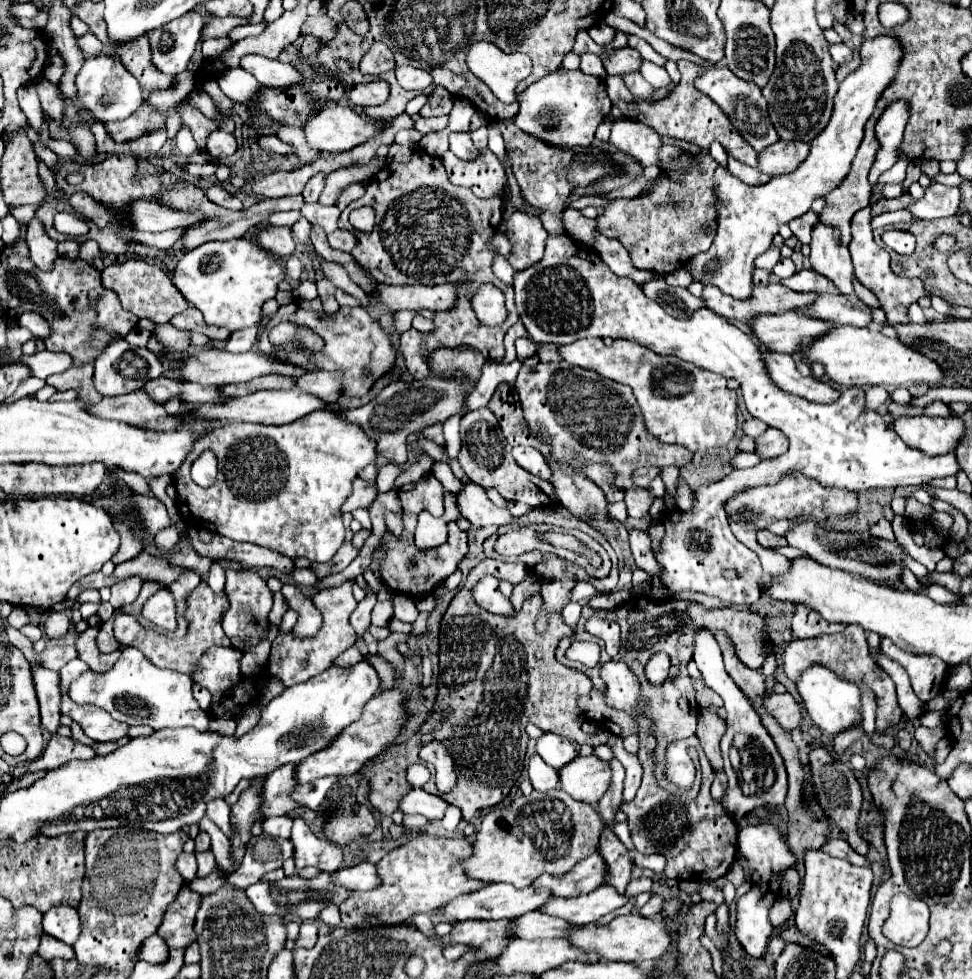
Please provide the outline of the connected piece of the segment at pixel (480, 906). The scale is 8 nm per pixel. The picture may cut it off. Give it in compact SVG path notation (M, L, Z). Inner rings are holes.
M490 883L488 887L474 891L472 895L462 895L460 899L454 899L448 903L448 907L442 909L444 917L450 921L464 921L464 919L514 919L524 913L540 909L548 899L552 897L552 891L546 887L526 887L516 889L510 883Z

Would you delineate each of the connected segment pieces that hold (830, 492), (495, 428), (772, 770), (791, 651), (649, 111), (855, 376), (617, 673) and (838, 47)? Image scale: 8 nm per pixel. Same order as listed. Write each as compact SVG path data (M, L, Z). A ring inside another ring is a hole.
M800 473L796 475L784 475L776 485L762 485L762 487L750 487L732 497L732 533L738 541L742 541L748 549L752 549L760 561L764 573L770 577L778 577L782 573L788 573L792 569L790 559L786 559L780 553L774 553L770 549L764 549L756 541L756 533L764 529L766 525L786 519L790 523L796 523L798 519L814 519L814 521L826 521L830 517L850 515L858 507L858 493L848 489L828 489L820 481L812 477L804 477Z
M482 407L478 411L472 411L472 413L464 415L462 417L460 435L462 435L462 441L466 441L466 443L472 441L472 453L460 451L458 453L458 461L460 461L462 469L466 471L466 475L474 483L478 483L480 487L494 487L504 499L528 503L532 507L546 507L546 505L554 505L556 503L556 493L550 487L550 483L534 477L528 471L524 471L514 461L512 449L508 447L502 431L500 431L500 425L498 425L496 417L492 415L492 411L488 407Z
M708 631L696 633L696 651L694 651L694 661L706 681L706 685L716 691L724 699L724 709L728 713L726 717L726 733L720 741L722 749L722 759L724 759L724 771L728 775L728 789L722 797L722 807L724 811L734 817L736 821L754 811L756 807L778 807L786 799L786 789L788 789L788 779L786 779L786 769L784 761L772 743L772 737L760 723L760 717L756 715L752 703L744 699L744 693L736 683L730 679L730 675L724 669L722 663L722 651ZM738 753L738 761L734 755Z
M846 625L846 631L836 633L836 635L818 635L812 639L796 639L786 647L786 653L782 659L784 659L784 671L792 681L800 679L802 671L808 669L810 665L822 665L844 681L856 683L858 687L862 687L862 685L868 687L876 699L876 729L878 731L886 731L886 727L890 723L900 721L902 709L896 699L896 685L890 679L890 675L880 665L876 665L874 659L870 657L870 649L866 643L866 631L860 625Z
M680 61L680 73L682 79L680 83L672 89L672 93L656 103L616 103L616 107L620 107L628 117L638 119L642 123L646 123L648 127L652 127L660 137L676 137L676 139L684 139L690 141L702 149L708 149L712 141L720 141L722 147L728 151L728 155L740 159L742 163L748 163L752 167L758 165L758 153L752 149L752 145L744 143L744 137L734 129L734 125L728 121L728 117L724 115L724 111L704 93L700 93L694 87L694 79L700 77L702 69L688 69L688 61Z
M842 325L832 329L828 335L822 339L814 341L808 347L800 349L800 355L808 359L810 363L820 361L826 367L826 375L844 387L872 387L872 385L882 385L882 387L908 387L912 383L926 383L926 385L942 385L944 383L944 373L940 365L920 351L904 345L898 337L890 339L882 335L876 329L870 327L850 327Z
M608 661L604 663L600 677L606 685L604 697L606 703L622 709L622 711L634 711L640 703L640 683L632 671L628 671L626 663L622 661Z
M844 43L830 45L830 55L832 55L832 59L838 63L838 67L844 65L844 63L848 63L848 61L852 61L852 49L846 47Z

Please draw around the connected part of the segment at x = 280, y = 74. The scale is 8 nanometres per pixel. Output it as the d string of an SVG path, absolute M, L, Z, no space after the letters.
M244 55L240 67L252 73L266 87L286 87L290 83L300 83L300 75L292 65L280 63L278 59L268 59L260 55Z

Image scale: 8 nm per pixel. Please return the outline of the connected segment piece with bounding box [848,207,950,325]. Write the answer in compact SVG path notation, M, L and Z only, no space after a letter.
M870 207L860 209L860 211L854 215L854 219L852 219L852 241L850 241L848 249L850 249L850 255L852 255L856 279L858 279L864 287L868 287L874 295L878 295L878 299L880 299L880 303L882 303L882 309L884 309L884 313L886 313L886 317L888 317L888 323L890 323L890 325L910 323L910 319L908 319L908 307L910 307L912 303L916 303L920 297L928 297L928 299L932 301L932 307L934 307L938 313L946 315L948 309L950 309L950 305L948 305L946 301L942 301L938 295L932 295L930 291L926 291L924 281L920 281L920 279L908 279L908 277L896 275L896 273L890 269L890 255L888 255L884 249L880 249L880 247L874 243L874 239L872 239L870 219L872 219Z

